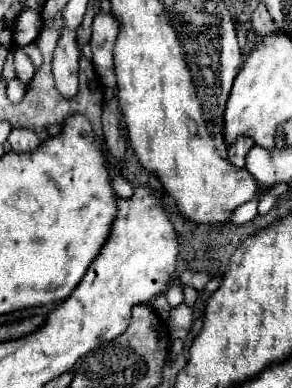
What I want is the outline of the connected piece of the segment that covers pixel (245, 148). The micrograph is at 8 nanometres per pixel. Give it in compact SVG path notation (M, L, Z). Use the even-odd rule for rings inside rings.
M240 137L240 139L228 149L230 163L232 163L234 167L244 167L244 157L246 157L246 153L250 151L252 145L254 145L254 143L252 143L250 137Z

